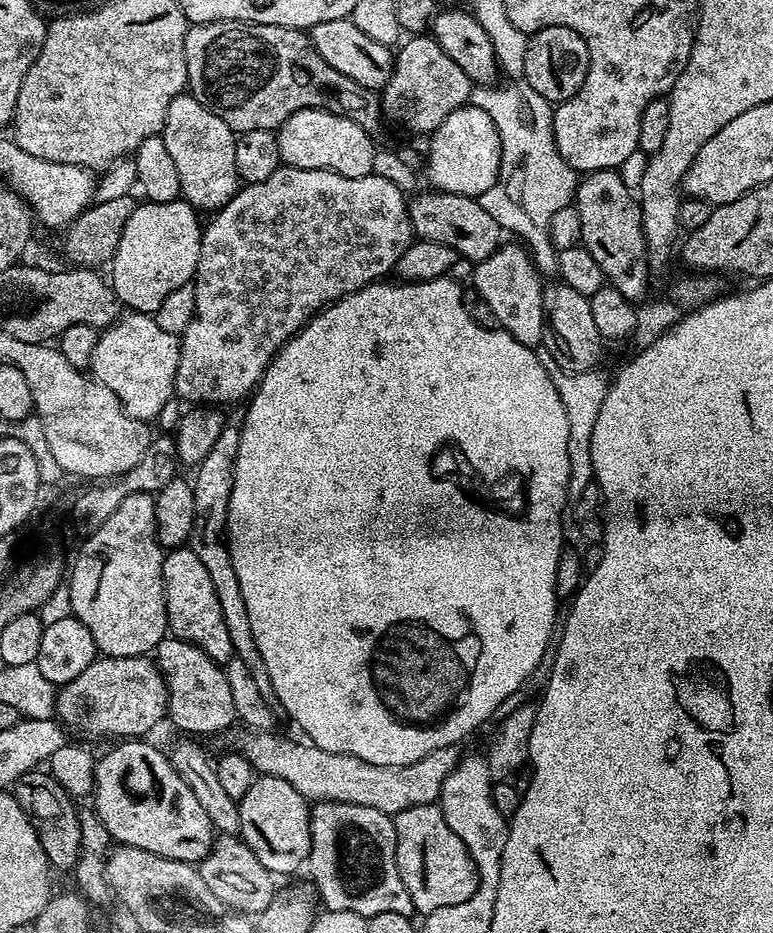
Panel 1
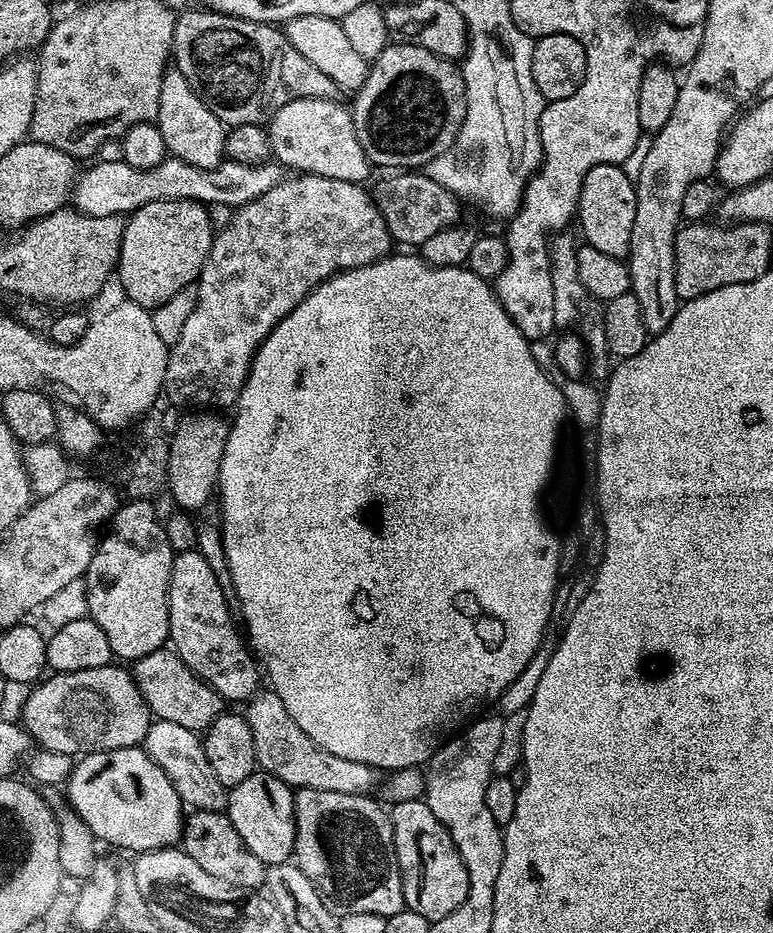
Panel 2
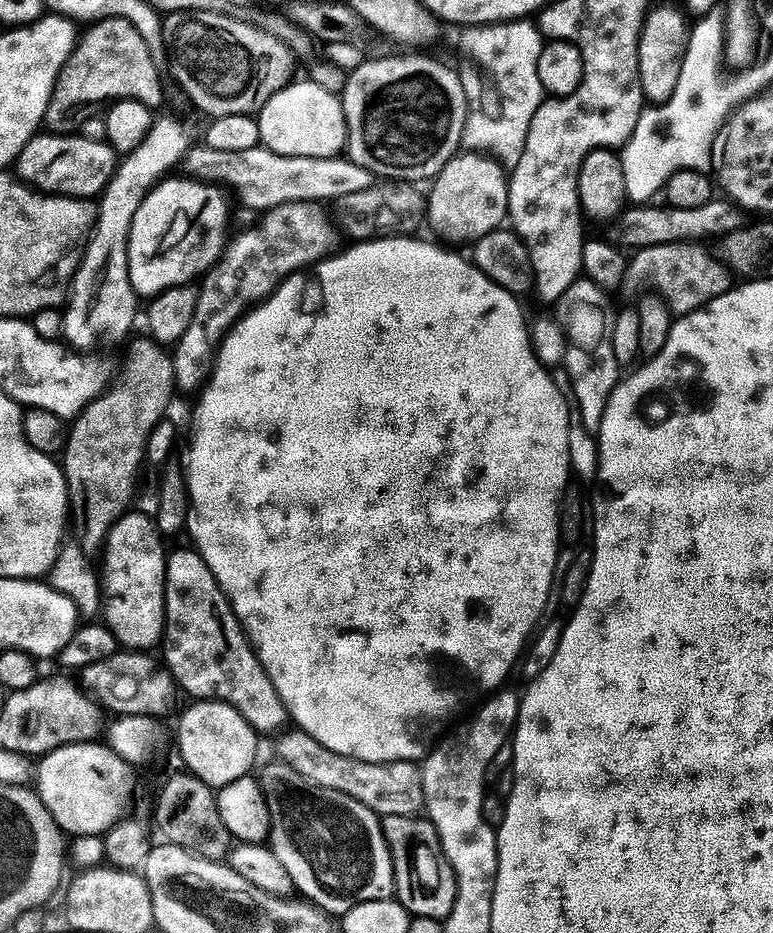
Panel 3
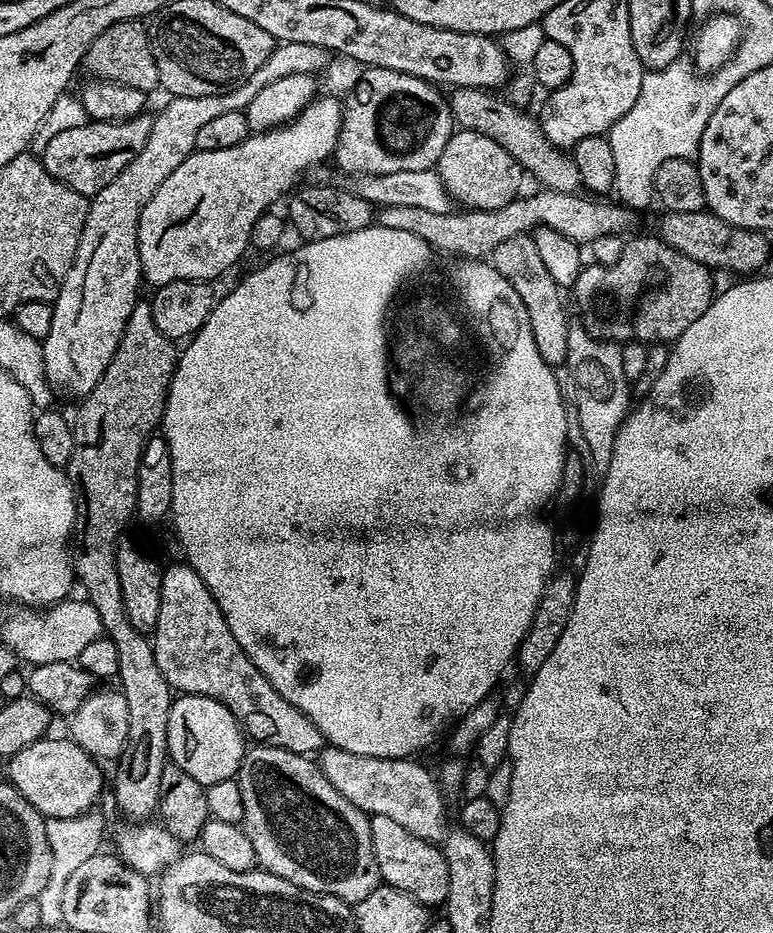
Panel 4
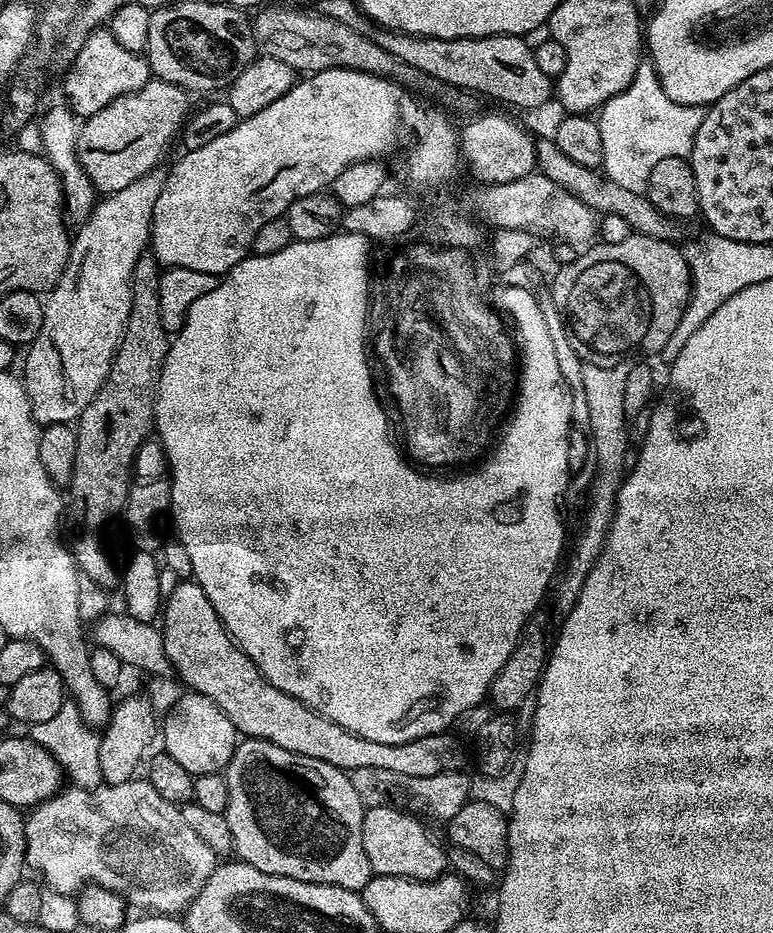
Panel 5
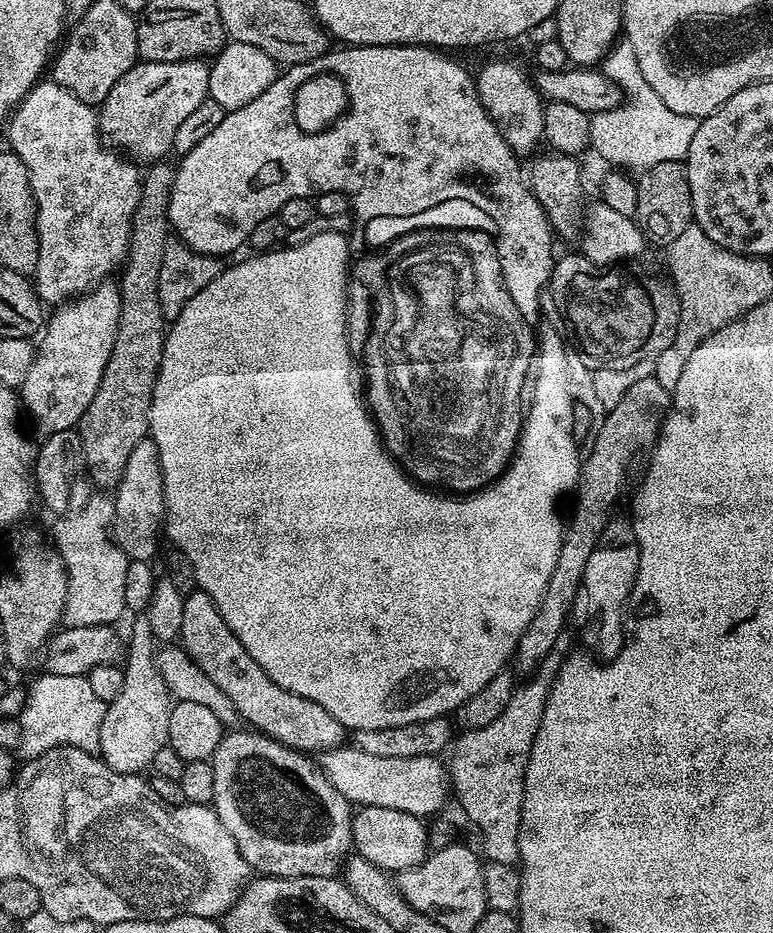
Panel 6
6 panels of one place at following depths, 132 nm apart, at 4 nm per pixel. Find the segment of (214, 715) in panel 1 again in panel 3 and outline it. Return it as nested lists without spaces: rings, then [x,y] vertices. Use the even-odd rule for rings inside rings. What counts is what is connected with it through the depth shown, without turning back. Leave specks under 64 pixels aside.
[[[117,650],[110,658],[102,658],[102,662],[79,669],[78,680],[107,711],[109,708],[120,716],[164,718],[176,704],[176,679],[158,663],[157,657],[155,660],[144,650]]]

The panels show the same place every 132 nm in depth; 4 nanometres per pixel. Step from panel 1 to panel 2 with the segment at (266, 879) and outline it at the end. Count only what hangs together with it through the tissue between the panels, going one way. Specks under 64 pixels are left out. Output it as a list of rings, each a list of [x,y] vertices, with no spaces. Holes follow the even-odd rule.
[[[189,811],[184,822],[182,847],[186,855],[194,858],[202,870],[206,870],[206,874],[219,878],[222,882],[230,882],[230,886],[256,890],[264,884],[265,864],[248,849],[246,842],[242,842],[227,811]]]

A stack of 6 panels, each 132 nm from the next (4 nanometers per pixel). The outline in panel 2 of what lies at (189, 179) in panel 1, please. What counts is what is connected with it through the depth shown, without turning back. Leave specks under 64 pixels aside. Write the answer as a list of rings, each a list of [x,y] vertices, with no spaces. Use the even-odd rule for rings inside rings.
[[[175,68],[165,71],[159,90],[156,125],[171,155],[199,169],[212,169],[225,159],[227,131],[220,119],[194,94],[185,75]]]

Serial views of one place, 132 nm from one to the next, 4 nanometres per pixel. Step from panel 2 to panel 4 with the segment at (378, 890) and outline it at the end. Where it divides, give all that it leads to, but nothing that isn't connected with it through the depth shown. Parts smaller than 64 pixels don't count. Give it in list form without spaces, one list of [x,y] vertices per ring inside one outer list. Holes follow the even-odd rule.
[[[252,746],[245,751],[238,776],[245,785],[252,784],[256,796],[251,792],[245,799],[242,827],[254,846],[263,871],[273,872],[308,892],[336,896],[345,904],[355,906],[382,884],[374,846],[370,842],[370,817],[358,810],[354,802],[342,798],[342,794],[338,794],[338,790],[321,774],[319,767],[308,760],[311,759],[307,755],[281,748]]]

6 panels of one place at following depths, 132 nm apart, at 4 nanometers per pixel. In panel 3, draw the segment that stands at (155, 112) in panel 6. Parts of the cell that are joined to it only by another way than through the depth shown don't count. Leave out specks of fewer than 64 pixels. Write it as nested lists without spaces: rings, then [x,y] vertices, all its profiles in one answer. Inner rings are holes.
[[[37,134],[22,146],[14,161],[14,172],[23,183],[45,194],[96,198],[117,163],[117,152],[103,140],[91,140],[81,134]]]

